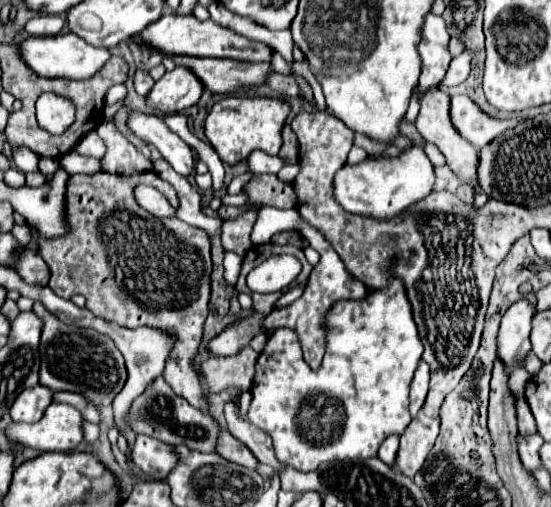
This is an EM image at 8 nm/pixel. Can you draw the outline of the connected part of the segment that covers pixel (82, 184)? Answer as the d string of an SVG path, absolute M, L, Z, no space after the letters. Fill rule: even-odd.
M154 172L132 176L94 174L70 176L66 184L66 222L68 232L62 238L44 238L30 226L32 242L38 244L40 256L50 266L48 286L60 298L74 294L86 296L86 306L100 318L112 320L126 328L162 326L178 330L178 342L170 352L162 376L172 390L192 406L208 412L208 402L192 358L202 340L202 324L210 300L210 238L204 230L194 228L176 216L156 218L140 208L134 200L134 186L150 184L162 188L162 194L176 208L176 190L160 180Z

